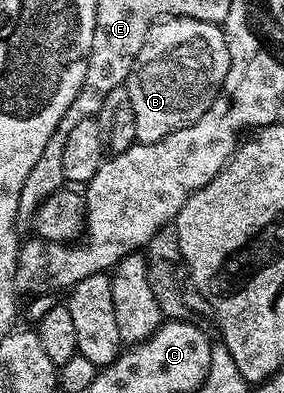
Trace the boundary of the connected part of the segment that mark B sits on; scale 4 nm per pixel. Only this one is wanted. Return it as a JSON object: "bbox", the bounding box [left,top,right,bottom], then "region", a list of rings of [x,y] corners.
{"bbox":[125,17,229,145],"region":[[[168,17],[156,21],[145,35],[145,43],[141,43],[141,51],[137,51],[137,59],[125,82],[129,99],[133,99],[133,116],[137,119],[136,142],[144,145],[165,139],[165,135],[201,119],[221,91],[228,71],[229,51],[219,25],[196,17]]]}

